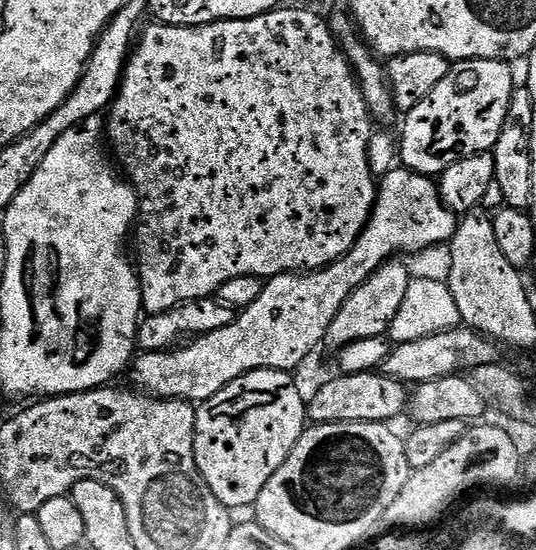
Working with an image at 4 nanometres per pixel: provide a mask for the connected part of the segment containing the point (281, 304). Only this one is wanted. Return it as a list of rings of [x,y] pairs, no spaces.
[[[395,169],[392,173],[381,176],[376,187],[370,219],[360,233],[356,245],[352,245],[352,249],[343,259],[338,259],[327,267],[319,267],[316,271],[287,273],[267,279],[260,297],[256,297],[256,301],[252,301],[252,305],[248,305],[232,325],[216,329],[216,333],[199,335],[193,341],[174,350],[139,354],[132,363],[135,383],[133,386],[139,392],[153,395],[155,399],[184,399],[200,405],[249,371],[293,372],[294,367],[300,366],[318,346],[323,346],[328,325],[332,325],[344,301],[348,301],[348,297],[360,285],[364,285],[364,281],[368,281],[368,277],[372,277],[376,269],[380,269],[395,257],[406,257],[402,255],[410,255],[413,251],[426,251],[429,247],[440,246],[441,243],[442,246],[449,244],[454,230],[458,228],[458,220],[459,216],[444,205],[437,182],[431,176],[405,169]]]

